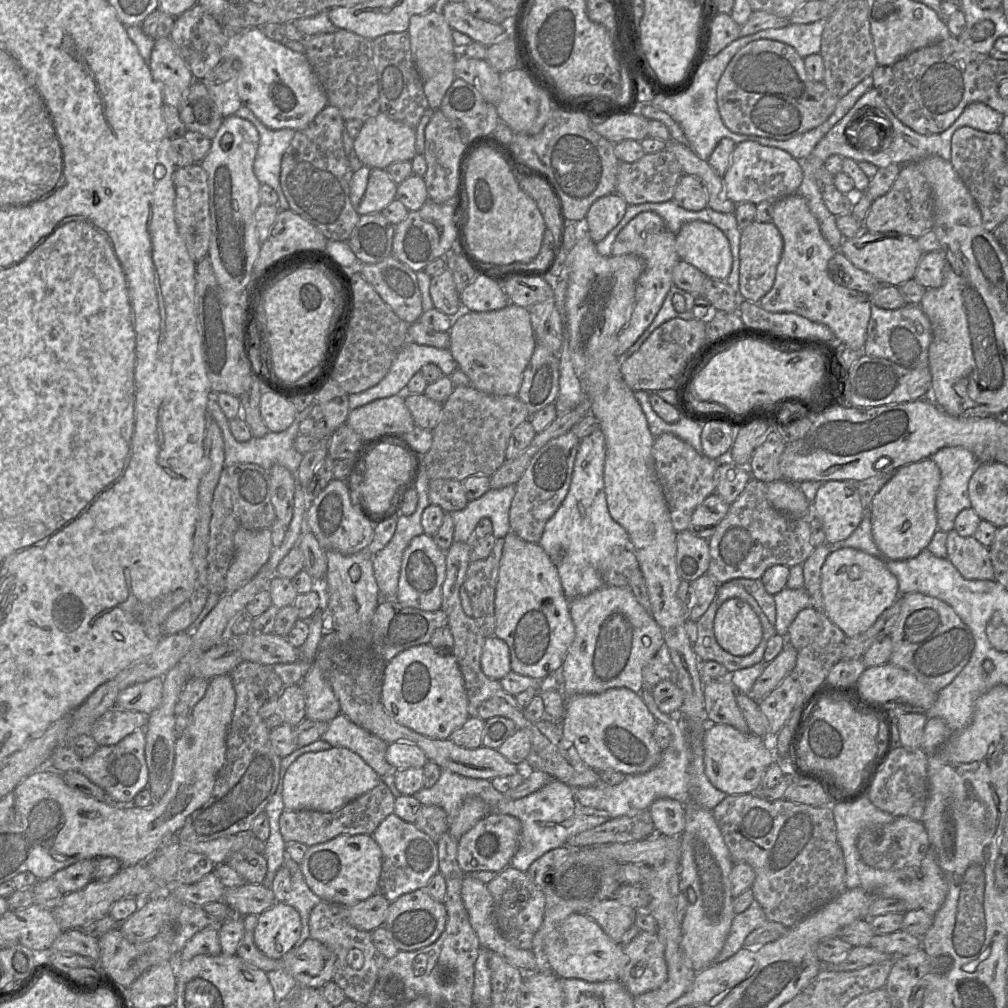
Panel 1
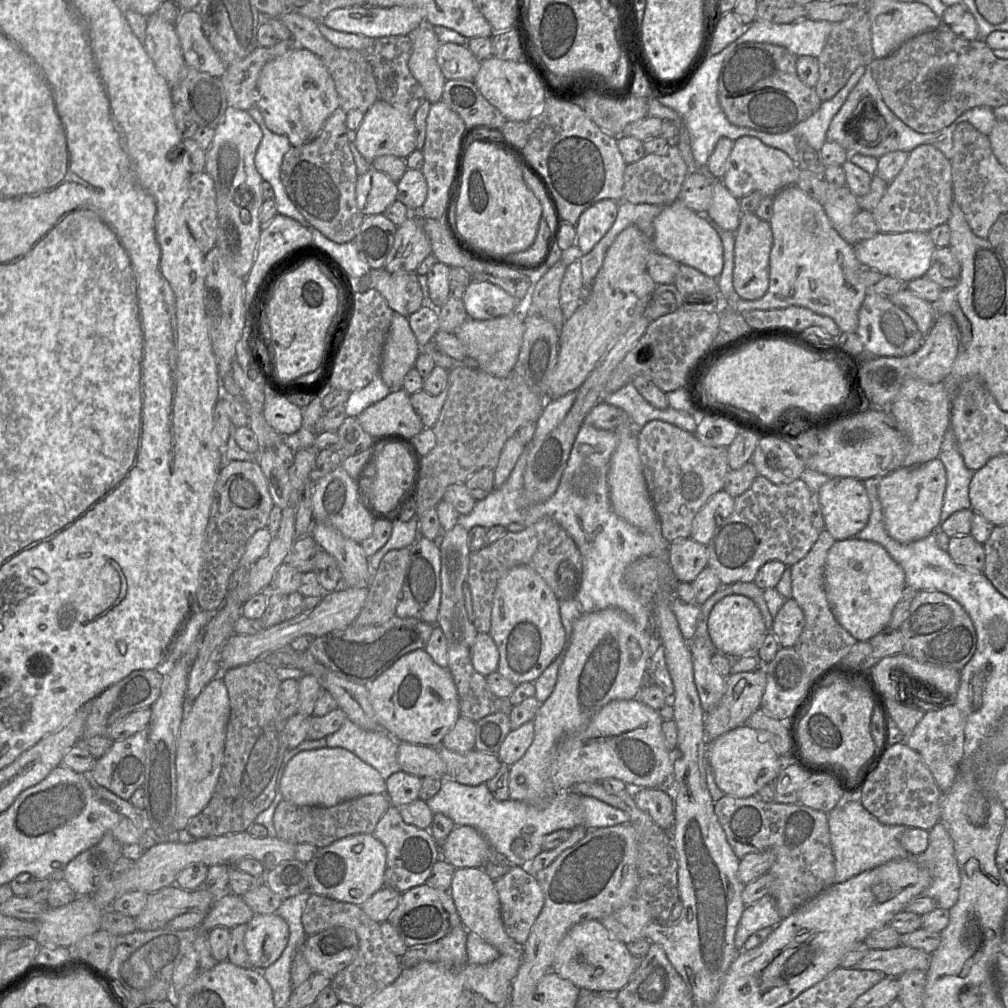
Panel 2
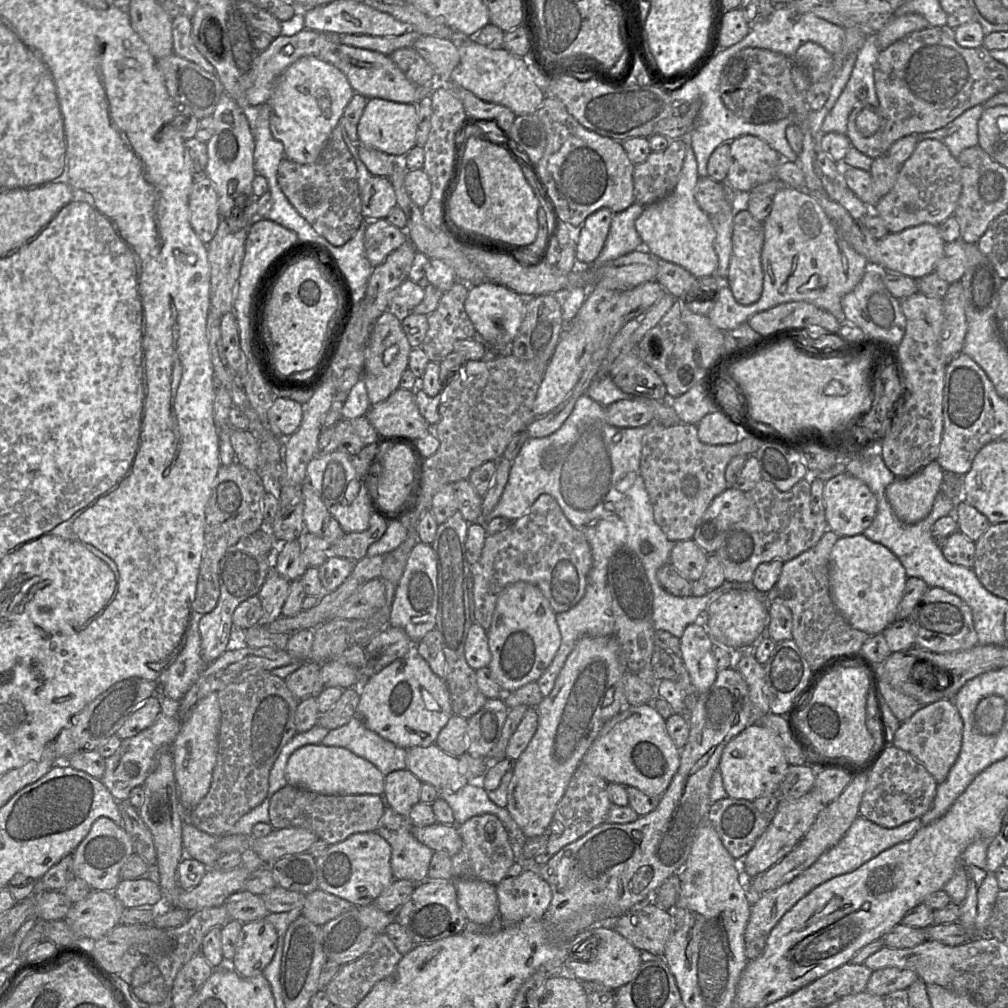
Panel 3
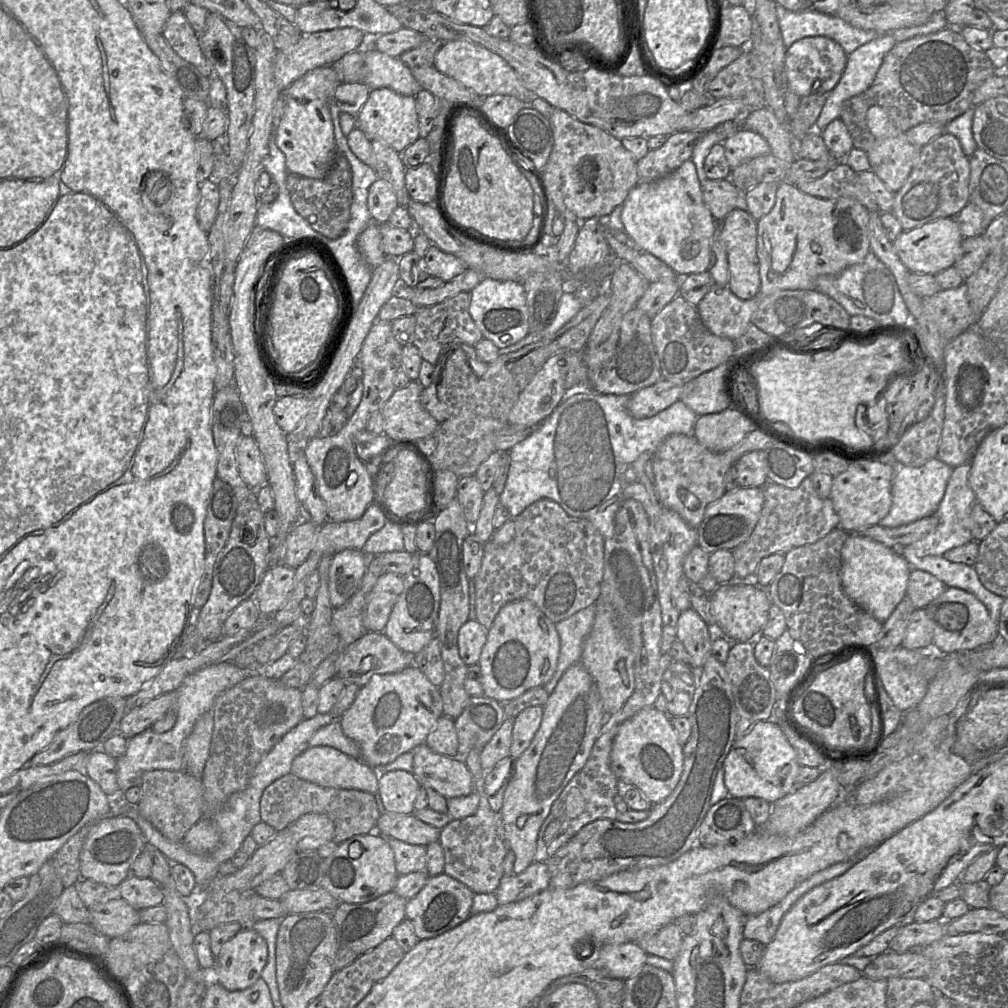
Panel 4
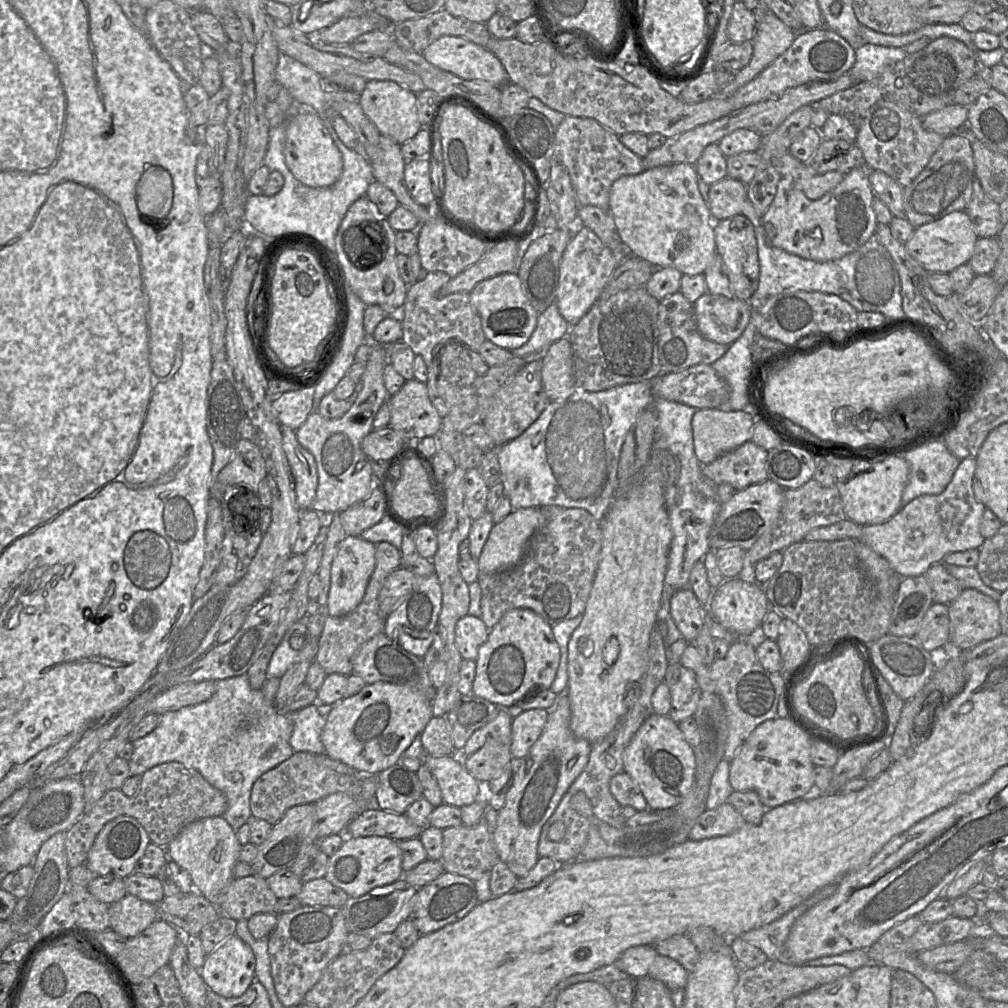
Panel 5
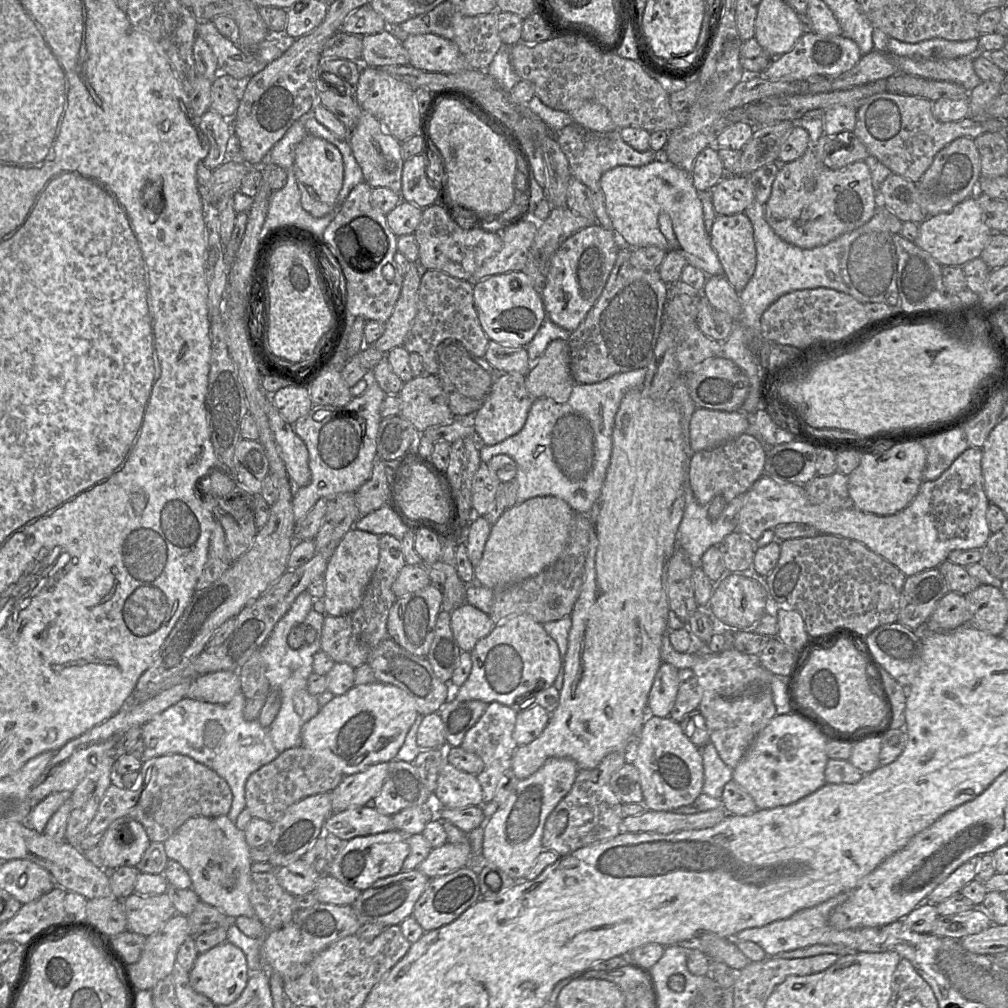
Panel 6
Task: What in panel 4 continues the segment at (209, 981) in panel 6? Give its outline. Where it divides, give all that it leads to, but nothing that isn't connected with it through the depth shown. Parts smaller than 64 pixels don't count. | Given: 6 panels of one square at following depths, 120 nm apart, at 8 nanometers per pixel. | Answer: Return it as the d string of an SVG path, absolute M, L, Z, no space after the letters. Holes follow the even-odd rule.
M246 926L223 945L216 957L213 979L229 991L245 990L261 977L267 959L267 942Z

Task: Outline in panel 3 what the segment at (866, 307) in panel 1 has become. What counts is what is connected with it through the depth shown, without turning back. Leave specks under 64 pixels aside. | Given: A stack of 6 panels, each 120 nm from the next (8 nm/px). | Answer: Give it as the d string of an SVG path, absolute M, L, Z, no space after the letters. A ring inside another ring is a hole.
M786 187L773 197L773 206L769 216L763 222L764 243L761 253L761 265L764 274L763 291L760 299L752 305L741 305L733 296L729 286L723 283L714 297L714 307L707 314L710 321L721 331L733 330L748 323L751 316L766 311L779 304L804 301L831 313L841 324L846 322L842 308L843 297L851 292L871 268L867 258L855 251L836 231L818 201L805 190Z

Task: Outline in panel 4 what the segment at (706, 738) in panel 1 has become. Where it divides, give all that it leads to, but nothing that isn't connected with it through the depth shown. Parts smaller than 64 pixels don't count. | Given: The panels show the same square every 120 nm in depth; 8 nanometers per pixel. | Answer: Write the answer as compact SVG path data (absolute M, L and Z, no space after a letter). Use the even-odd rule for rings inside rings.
M759 721L742 738L735 740L723 763L724 782L730 797L739 799L756 797L773 804L796 789L800 767L797 754L780 726L775 721Z

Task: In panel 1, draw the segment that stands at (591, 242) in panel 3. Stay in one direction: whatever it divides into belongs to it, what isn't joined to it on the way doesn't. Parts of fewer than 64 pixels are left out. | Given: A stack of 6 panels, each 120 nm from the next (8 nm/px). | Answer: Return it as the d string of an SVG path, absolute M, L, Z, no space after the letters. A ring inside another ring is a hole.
M618 193L608 194L597 199L589 208L585 218L580 221L594 243L604 239L623 218L627 202Z

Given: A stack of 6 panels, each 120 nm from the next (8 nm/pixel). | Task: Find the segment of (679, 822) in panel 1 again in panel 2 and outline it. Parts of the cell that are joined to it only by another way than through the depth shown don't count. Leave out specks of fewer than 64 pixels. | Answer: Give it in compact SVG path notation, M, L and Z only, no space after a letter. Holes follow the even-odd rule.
M641 788L632 792L636 805L647 813L658 827L665 831L673 828L675 805L672 792L664 788Z

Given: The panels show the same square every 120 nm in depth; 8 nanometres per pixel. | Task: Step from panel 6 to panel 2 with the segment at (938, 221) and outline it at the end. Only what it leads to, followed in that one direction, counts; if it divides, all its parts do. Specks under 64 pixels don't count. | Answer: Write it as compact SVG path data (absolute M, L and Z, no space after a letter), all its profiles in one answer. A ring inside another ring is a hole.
M927 232L878 233L869 240L858 241L853 247L863 267L904 283L925 275L931 264L931 256L936 249Z

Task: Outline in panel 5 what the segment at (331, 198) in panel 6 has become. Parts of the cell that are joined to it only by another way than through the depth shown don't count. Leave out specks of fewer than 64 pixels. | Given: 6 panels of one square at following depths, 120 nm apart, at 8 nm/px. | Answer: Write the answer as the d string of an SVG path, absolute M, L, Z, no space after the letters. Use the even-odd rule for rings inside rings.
M294 102L285 120L285 163L293 176L303 185L313 188L335 184L343 171L343 158L319 114L306 105Z

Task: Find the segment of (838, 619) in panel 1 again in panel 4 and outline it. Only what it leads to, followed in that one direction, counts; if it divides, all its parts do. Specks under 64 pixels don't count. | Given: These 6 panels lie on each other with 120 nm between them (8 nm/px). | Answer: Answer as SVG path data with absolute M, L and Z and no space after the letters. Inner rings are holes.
M850 534L841 549L841 585L844 593L882 624L906 595L911 569L900 553L862 535Z

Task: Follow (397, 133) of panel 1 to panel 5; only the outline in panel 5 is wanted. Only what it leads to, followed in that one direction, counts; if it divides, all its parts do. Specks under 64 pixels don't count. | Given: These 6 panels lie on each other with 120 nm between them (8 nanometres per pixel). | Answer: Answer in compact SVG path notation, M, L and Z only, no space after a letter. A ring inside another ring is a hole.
M368 80L359 103L379 132L400 145L411 140L423 128L418 115L417 94L394 81Z

